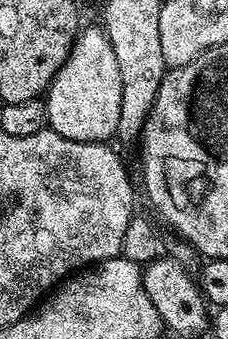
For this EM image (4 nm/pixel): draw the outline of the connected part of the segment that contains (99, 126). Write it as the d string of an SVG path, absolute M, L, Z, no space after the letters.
M81 28L76 35L66 63L56 72L46 94L48 106L47 128L58 135L75 141L98 141L108 143L115 138L118 114L122 112L122 75L118 75L118 59L114 59L114 47L108 42L103 28Z

